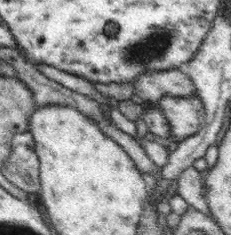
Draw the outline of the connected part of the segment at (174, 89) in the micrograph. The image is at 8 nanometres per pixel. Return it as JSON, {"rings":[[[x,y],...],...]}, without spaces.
{"rings":[[[178,69],[147,70],[135,77],[134,88],[135,94],[131,100],[144,110],[156,107],[163,96],[189,98],[197,92],[189,76]]]}

